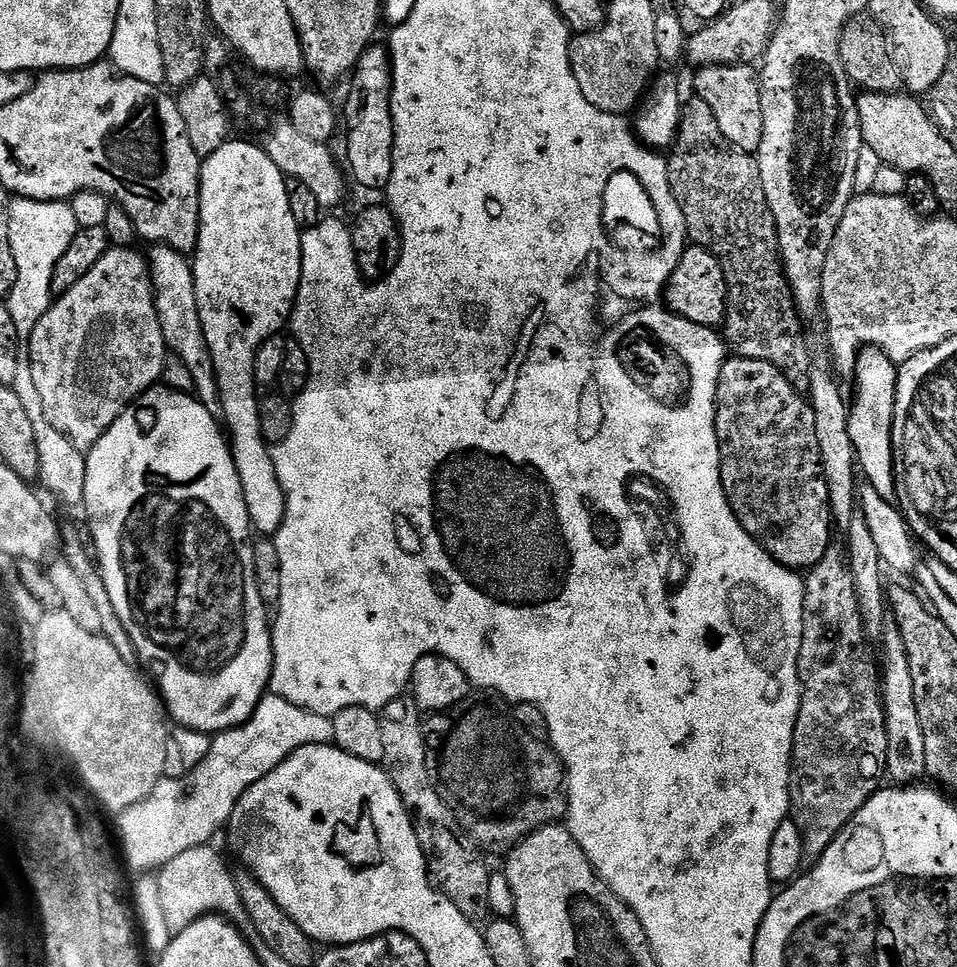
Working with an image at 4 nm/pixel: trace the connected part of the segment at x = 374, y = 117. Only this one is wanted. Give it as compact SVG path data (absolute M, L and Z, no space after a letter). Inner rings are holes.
M369 46L360 53L360 61L351 73L352 85L348 88L348 97L342 104L342 128L348 131L348 168L352 176L364 188L387 189L392 169L397 167L396 152L398 145L394 142L394 122L392 121L392 62L387 47Z

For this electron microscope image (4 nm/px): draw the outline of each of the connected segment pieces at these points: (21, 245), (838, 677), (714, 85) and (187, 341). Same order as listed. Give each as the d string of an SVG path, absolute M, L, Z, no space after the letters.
M16 198L9 206L9 242L13 248L17 263L17 281L6 297L10 318L14 318L16 331L16 373L11 387L16 389L18 398L22 398L24 409L34 425L34 434L38 438L38 458L40 459L40 480L64 504L83 505L86 490L86 456L78 451L61 432L54 430L42 414L42 401L38 398L38 389L34 387L34 374L30 370L30 350L27 345L34 334L34 326L48 313L54 303L52 278L58 258L70 246L70 238L76 233L76 219L71 203L63 200L25 200Z
M829 550L813 568L807 569L804 581L804 625L802 626L802 642L798 654L798 678L800 679L800 709L794 726L794 738L792 739L792 769L790 770L790 782L788 783L788 802L790 805L790 818L804 833L804 846L809 853L819 854L828 847L829 842L836 837L836 833L847 824L848 820L859 808L867 802L872 793L877 791L878 784L875 780L885 775L886 769L886 722L884 721L884 697L882 684L878 679L878 668L872 662L872 652L868 649L868 640L864 619L858 606L858 596L854 590L854 578L852 571L848 569L848 557L843 551Z
M712 64L695 73L695 95L710 110L716 119L718 130L733 148L749 154L760 151L762 142L762 102L760 101L760 78L751 64Z
M165 244L155 245L151 251L147 253L148 270L152 277L152 299L156 302L160 332L164 335L167 351L175 359L181 360L186 370L190 370L190 378L194 378L192 392L195 393L202 384L206 384L206 376L216 374L216 371L208 353L202 322L198 314L192 265L185 253Z

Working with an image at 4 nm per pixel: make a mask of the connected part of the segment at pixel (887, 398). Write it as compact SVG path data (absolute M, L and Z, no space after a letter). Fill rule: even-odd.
M865 346L860 349L856 356L856 397L851 397L850 411L848 413L848 430L850 442L856 451L856 463L863 479L878 490L882 495L889 498L896 495L896 468L892 464L892 414L896 401L896 374L898 365L893 362L880 348Z

